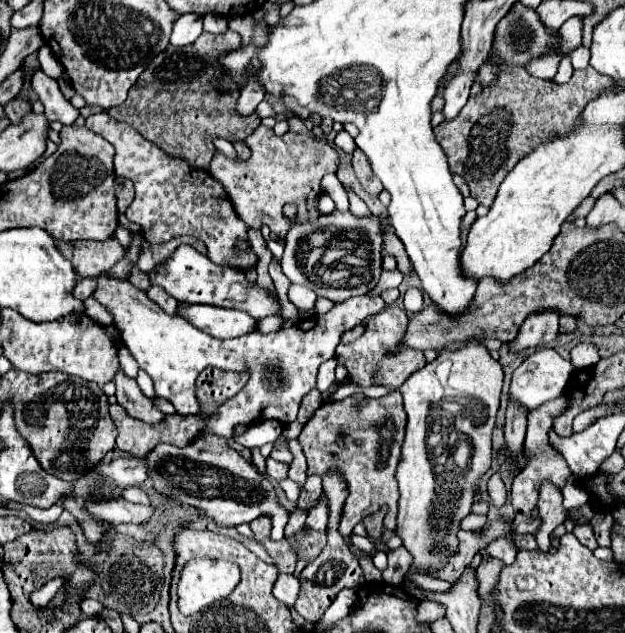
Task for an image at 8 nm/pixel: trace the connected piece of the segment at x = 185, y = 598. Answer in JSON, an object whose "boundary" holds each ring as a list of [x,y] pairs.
{"boundary":[[[190,560],[178,582],[178,608],[185,616],[200,612],[234,590],[240,570],[232,562],[222,560]]]}

